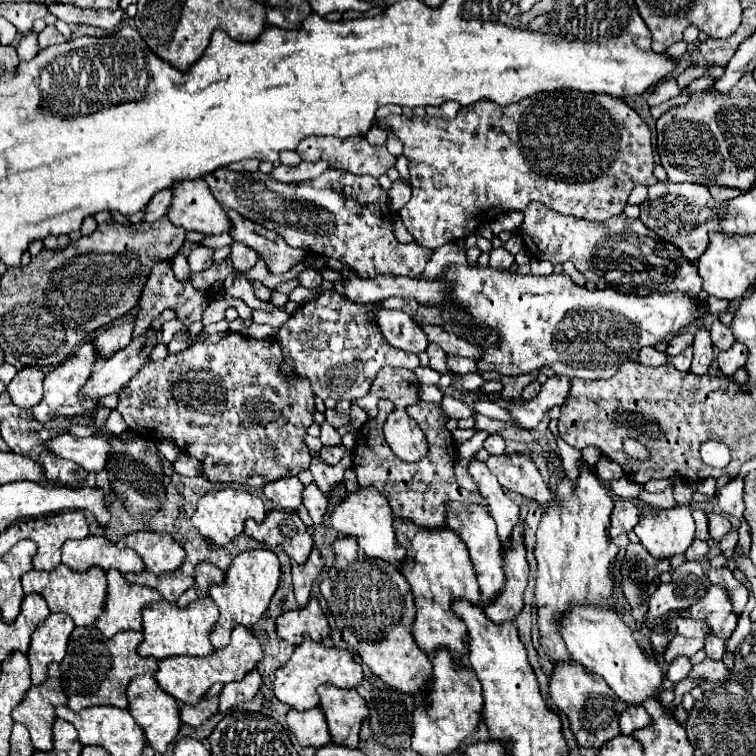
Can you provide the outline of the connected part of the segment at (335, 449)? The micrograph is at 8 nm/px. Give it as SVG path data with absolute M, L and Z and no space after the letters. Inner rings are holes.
M324 446L318 456L320 456L320 460L326 462L328 466L334 466L334 464L338 464L338 462L342 460L344 454L346 454L346 448L344 448L344 446Z

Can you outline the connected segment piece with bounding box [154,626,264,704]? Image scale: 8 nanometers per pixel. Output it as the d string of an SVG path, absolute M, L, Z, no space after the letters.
M236 626L232 630L232 640L224 650L216 650L210 656L204 658L188 658L188 656L174 656L164 658L158 662L158 672L154 678L158 680L160 688L166 690L170 696L174 696L180 704L198 704L200 698L210 690L212 684L228 684L228 682L240 682L248 672L252 672L260 662L264 660L264 652L260 642L244 628Z

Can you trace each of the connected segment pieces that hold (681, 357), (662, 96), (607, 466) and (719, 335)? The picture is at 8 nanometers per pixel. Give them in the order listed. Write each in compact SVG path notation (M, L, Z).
M688 348L682 354L678 354L676 358L672 358L674 368L680 370L680 372L688 372L690 370L690 362L692 362L692 348Z
M668 78L668 80L660 82L660 84L656 86L656 90L650 94L648 97L648 106L658 106L658 104L662 104L662 102L666 102L666 100L678 96L678 94L680 94L680 90L678 90L678 86L676 86L676 80Z
M600 458L600 460L596 462L594 470L596 470L596 476L598 476L600 480L604 480L604 482L610 482L610 480L614 480L614 478L624 478L622 468L620 468L616 462L608 460L608 458Z
M714 320L708 332L710 332L712 346L714 346L716 350L728 350L728 348L734 344L734 336L732 336L730 328L726 328L720 320Z

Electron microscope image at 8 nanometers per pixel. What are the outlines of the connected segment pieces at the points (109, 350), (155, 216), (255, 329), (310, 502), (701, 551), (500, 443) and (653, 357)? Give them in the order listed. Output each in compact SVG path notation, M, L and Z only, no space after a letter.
M124 320L112 328L100 330L96 336L88 338L96 348L98 360L108 360L108 358L112 358L112 354L116 354L118 350L128 346L130 334L132 334L132 324L134 324L134 320Z
M170 188L168 190L160 190L158 194L154 194L152 200L144 208L144 222L160 220L166 214L168 206L170 206L170 198L172 198L172 190Z
M252 323L248 328L248 336L254 336L254 338L270 338L274 334L276 334L276 330L272 330L267 324Z
M310 484L304 488L304 506L310 512L310 518L316 526L324 524L324 514L326 514L326 498L324 494L318 490L316 484Z
M696 538L696 540L692 542L692 546L686 550L686 558L688 558L688 560L700 560L702 556L706 556L706 552L708 552L708 544Z
M490 434L490 436L486 438L486 442L484 442L484 448L486 448L490 454L500 456L500 454L504 454L504 438L498 436L498 434Z
M646 346L646 348L642 348L640 354L638 354L638 362L640 362L642 366L662 366L662 364L666 362L666 354L654 350L652 346Z

